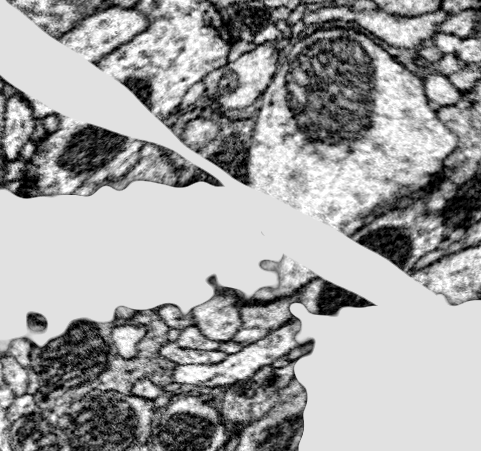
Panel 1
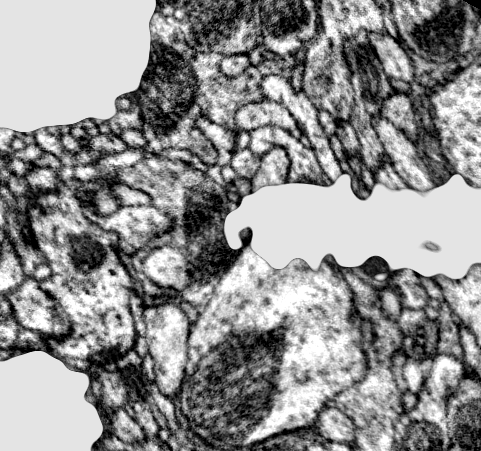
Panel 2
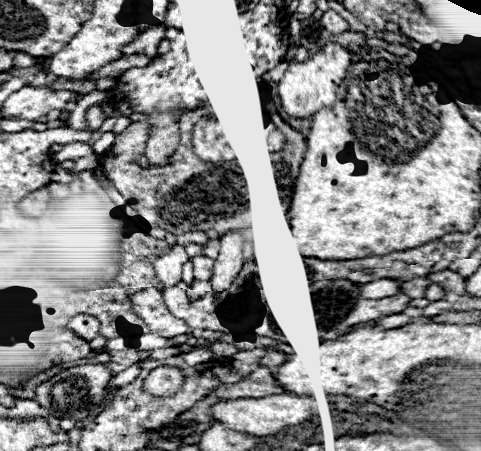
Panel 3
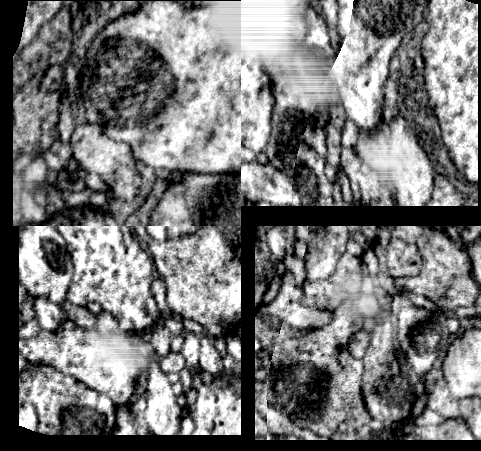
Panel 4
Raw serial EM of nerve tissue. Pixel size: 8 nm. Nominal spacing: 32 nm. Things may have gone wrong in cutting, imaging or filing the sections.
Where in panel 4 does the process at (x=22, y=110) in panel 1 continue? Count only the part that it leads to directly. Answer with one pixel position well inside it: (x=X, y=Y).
(x=50, y=316)

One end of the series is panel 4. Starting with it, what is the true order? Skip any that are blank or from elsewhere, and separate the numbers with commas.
4, 3, 2, 1

